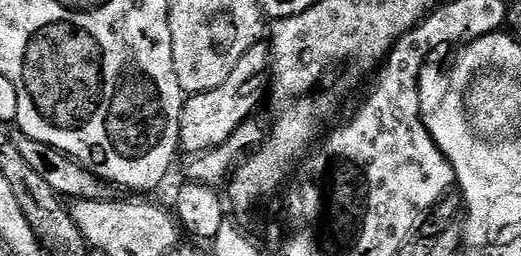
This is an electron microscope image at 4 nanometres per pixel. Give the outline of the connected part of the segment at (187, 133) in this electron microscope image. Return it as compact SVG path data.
M267 41L256 42L234 64L234 72L218 84L218 88L207 90L201 94L185 97L184 107L181 112L180 147L185 155L195 156L204 154L208 150L226 144L226 140L238 129L242 123L249 121L260 102L260 97L265 97L270 86L270 46Z

